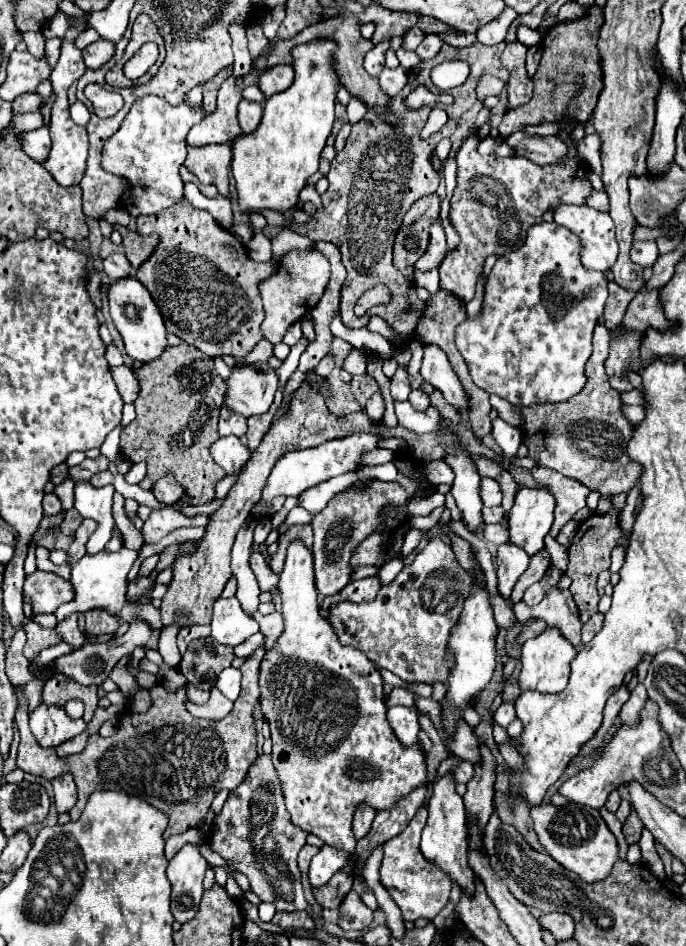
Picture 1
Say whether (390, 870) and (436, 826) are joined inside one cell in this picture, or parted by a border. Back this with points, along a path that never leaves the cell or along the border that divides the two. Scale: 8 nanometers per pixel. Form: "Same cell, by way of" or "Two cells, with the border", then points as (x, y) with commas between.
Two cells, with the border (428, 803), (428, 817), (421, 835), (420, 850), (430, 862), (439, 866), (448, 874), (453, 882)

